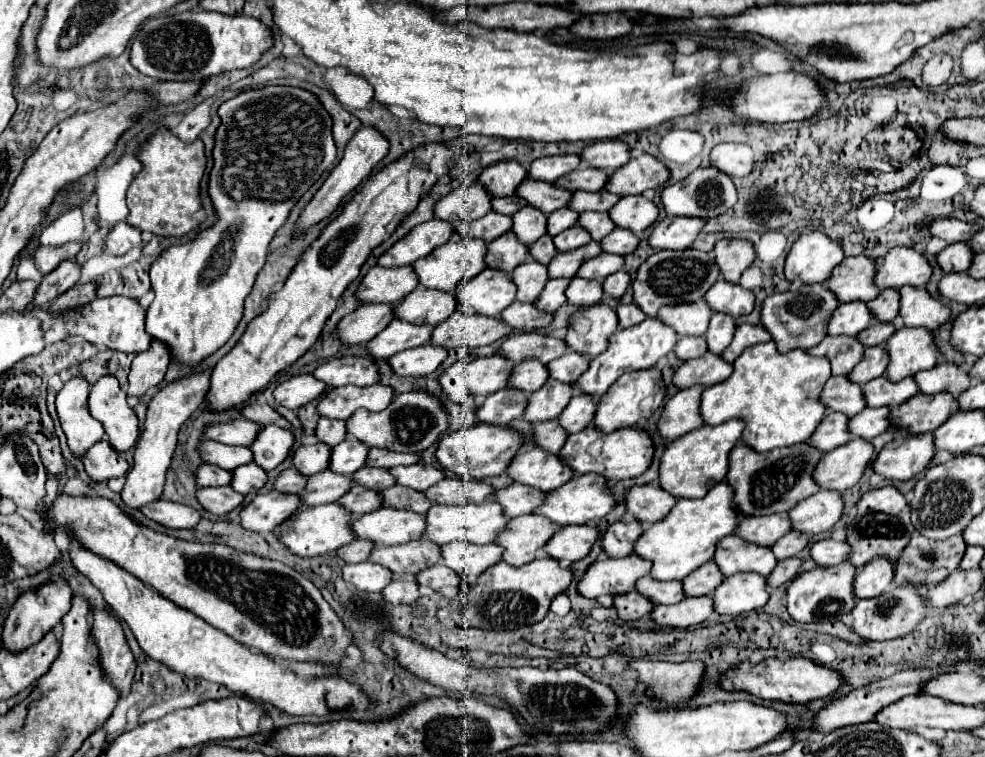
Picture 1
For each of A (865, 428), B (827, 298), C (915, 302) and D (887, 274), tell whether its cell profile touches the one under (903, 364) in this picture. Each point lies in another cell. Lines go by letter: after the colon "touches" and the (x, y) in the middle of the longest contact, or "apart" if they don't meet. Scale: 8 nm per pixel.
A: apart
B: apart
C: touches (918, 327)
D: apart

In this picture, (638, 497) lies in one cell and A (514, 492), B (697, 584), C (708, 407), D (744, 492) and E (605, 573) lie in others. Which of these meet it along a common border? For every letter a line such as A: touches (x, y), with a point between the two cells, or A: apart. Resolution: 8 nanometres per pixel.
A: apart
B: apart
C: apart
D: apart
E: apart

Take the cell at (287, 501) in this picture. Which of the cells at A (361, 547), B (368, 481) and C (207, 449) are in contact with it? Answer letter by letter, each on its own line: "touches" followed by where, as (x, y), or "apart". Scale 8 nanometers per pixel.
A: apart
B: apart
C: apart

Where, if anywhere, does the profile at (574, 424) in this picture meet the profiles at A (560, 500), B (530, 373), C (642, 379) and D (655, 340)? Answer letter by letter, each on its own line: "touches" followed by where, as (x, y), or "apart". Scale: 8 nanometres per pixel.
A: apart
B: apart
C: touches (595, 411)
D: touches (586, 394)

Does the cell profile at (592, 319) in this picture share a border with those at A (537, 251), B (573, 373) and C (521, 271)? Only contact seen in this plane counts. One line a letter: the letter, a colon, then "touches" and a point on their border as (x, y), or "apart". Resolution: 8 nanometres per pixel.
A: apart
B: touches (579, 353)
C: apart

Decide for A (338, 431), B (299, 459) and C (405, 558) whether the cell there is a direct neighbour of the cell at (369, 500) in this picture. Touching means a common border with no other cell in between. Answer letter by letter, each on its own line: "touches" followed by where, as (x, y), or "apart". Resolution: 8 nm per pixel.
A: apart
B: apart
C: apart

